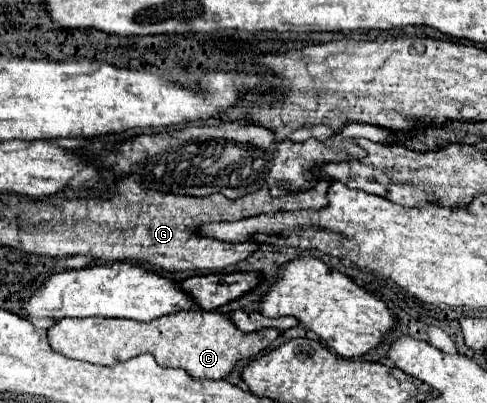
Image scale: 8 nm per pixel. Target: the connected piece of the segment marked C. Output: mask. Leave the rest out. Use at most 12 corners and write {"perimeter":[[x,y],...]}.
{"perimeter":[[200,307],[148,323],[58,319],[56,353],[96,365],[150,353],[224,379],[278,329],[242,333]]}

